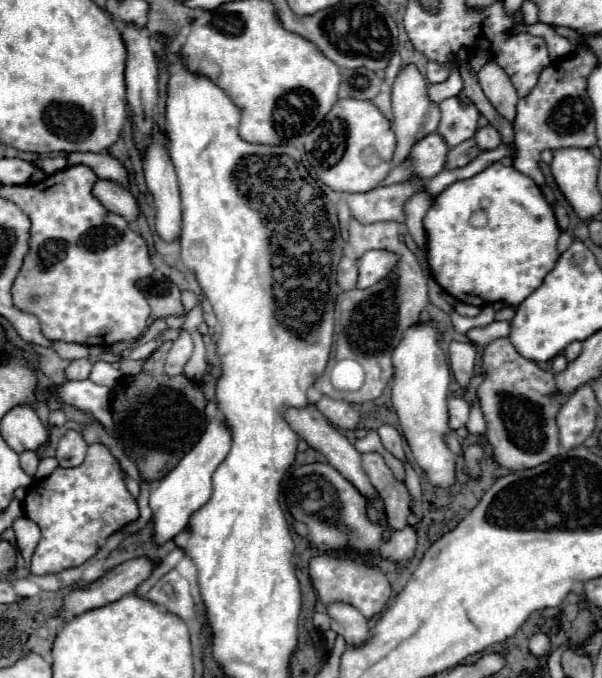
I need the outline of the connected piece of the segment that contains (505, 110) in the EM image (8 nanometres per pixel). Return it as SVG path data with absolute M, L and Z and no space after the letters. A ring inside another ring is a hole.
M487 62L481 72L477 74L479 84L485 92L485 96L489 98L489 102L493 104L493 108L509 122L515 120L517 112L515 112L515 104L517 104L517 92L509 80L509 76L495 64L495 62Z

